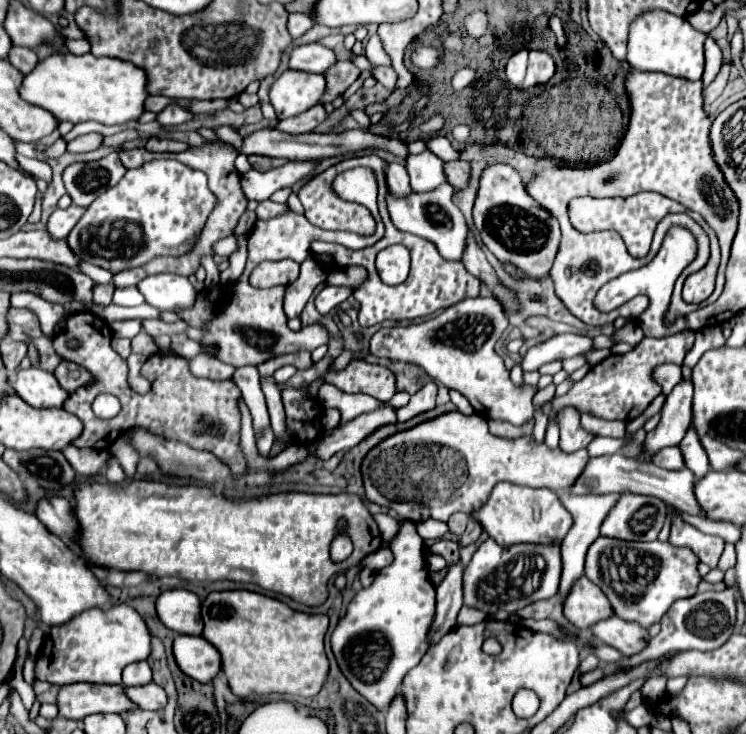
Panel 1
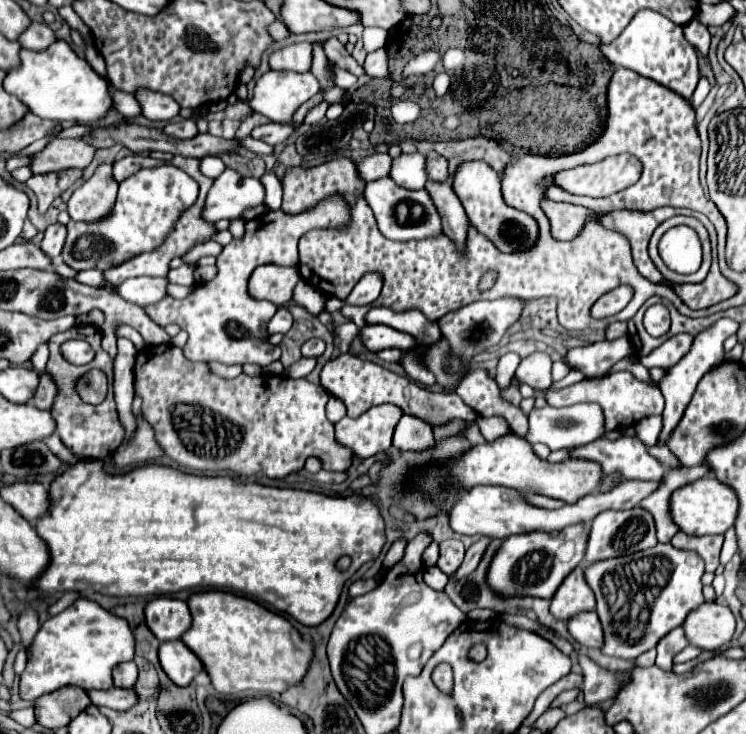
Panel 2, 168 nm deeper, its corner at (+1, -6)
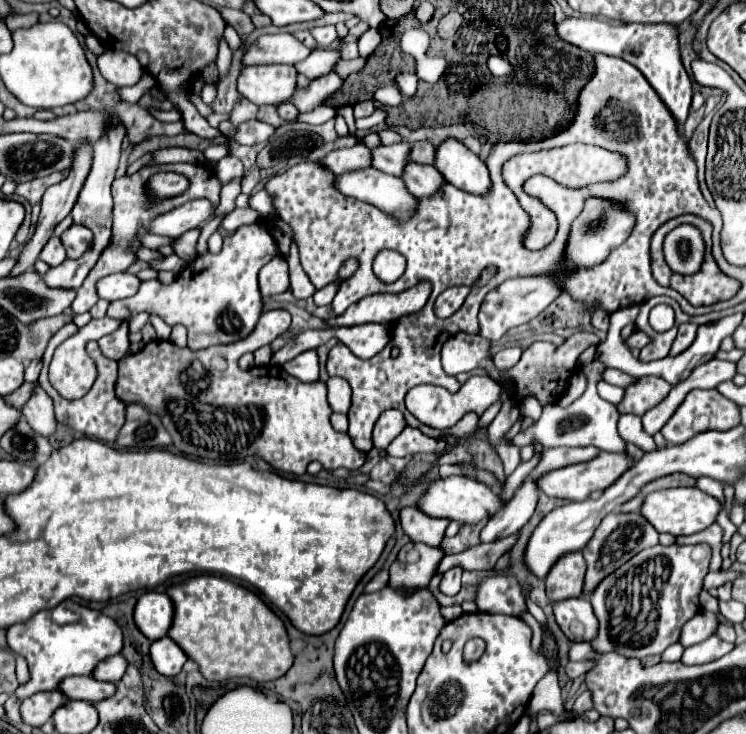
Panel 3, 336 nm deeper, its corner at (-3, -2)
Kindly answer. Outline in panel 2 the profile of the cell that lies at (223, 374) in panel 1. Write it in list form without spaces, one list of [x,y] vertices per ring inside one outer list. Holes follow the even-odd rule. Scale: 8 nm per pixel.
[[[219,362],[209,364],[209,368],[211,368],[217,376],[221,376],[221,378],[237,378],[237,376],[243,372],[241,366],[223,366],[223,364],[219,364]]]

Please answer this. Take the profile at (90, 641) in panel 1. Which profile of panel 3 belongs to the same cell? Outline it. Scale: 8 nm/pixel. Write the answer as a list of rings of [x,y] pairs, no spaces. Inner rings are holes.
[[[65,600],[53,610],[37,612],[23,624],[13,624],[7,630],[7,642],[15,654],[23,654],[29,662],[29,680],[15,690],[15,696],[25,700],[43,690],[57,690],[67,676],[91,676],[95,664],[123,650],[123,632],[113,618]]]

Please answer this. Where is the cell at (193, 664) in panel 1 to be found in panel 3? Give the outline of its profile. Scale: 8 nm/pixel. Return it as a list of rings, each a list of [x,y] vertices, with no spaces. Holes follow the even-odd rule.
[[[165,636],[165,638],[159,638],[151,644],[151,660],[153,660],[159,674],[177,676],[189,658],[179,648],[179,644],[175,644],[169,636]]]

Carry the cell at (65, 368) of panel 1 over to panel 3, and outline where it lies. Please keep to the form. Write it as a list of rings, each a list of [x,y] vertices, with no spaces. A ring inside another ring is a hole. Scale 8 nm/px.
[[[25,382],[19,390],[15,390],[15,392],[13,392],[11,396],[7,396],[5,400],[11,402],[15,408],[23,408],[23,406],[27,404],[27,398],[33,396],[33,392],[35,392],[37,386],[39,386],[39,382]]]

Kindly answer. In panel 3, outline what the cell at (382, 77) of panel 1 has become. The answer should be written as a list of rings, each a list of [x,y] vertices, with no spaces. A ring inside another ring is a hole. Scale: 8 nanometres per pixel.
[[[317,26],[317,28],[311,30],[311,34],[313,34],[313,38],[317,40],[319,46],[329,46],[339,38],[335,26]]]

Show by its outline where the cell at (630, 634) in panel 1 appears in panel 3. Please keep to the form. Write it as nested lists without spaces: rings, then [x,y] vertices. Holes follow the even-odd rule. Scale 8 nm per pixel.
[[[571,598],[555,602],[553,612],[559,628],[571,642],[583,642],[583,640],[589,642],[595,638],[599,622],[587,598]]]

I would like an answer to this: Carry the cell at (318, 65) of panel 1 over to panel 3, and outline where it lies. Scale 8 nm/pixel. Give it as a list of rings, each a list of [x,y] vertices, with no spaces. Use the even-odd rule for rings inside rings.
[[[293,34],[261,36],[243,56],[245,66],[253,64],[291,64],[305,60],[311,50],[299,42]]]

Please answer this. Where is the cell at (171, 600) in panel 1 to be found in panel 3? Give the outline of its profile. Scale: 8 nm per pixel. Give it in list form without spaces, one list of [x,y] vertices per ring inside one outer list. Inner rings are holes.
[[[145,592],[135,606],[135,622],[149,640],[163,638],[173,624],[173,602],[167,594]]]

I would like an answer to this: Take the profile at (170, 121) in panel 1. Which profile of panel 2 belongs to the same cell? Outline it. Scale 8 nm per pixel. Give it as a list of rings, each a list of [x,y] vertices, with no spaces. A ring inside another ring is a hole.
[[[149,88],[135,90],[135,98],[141,106],[141,114],[149,120],[171,120],[177,116],[177,104],[171,96],[161,92],[151,92]]]

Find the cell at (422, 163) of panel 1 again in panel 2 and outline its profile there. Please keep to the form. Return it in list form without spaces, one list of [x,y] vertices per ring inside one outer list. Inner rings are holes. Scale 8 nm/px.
[[[401,152],[397,158],[393,158],[389,176],[395,180],[395,184],[403,188],[411,188],[411,190],[425,188],[425,182],[427,182],[425,156],[421,156],[419,152],[413,152],[413,154]]]

